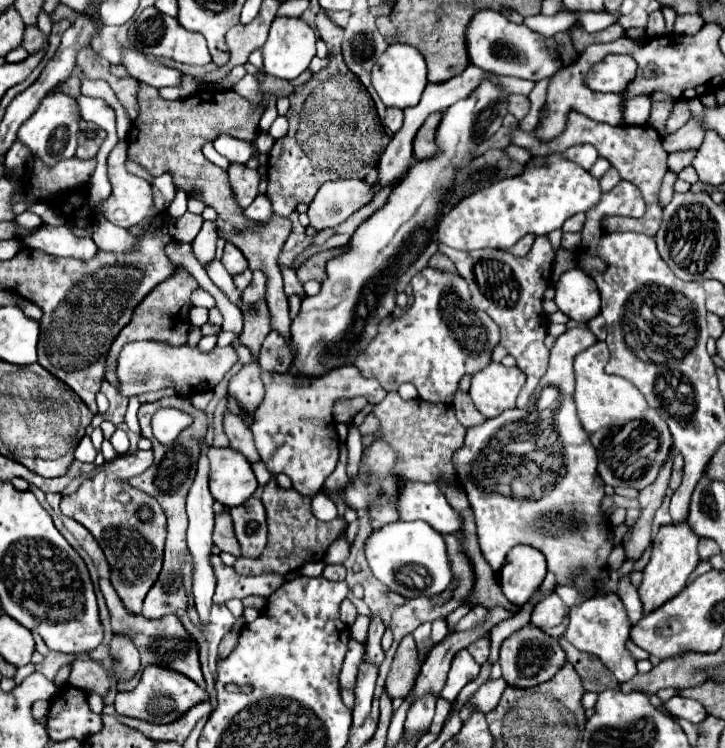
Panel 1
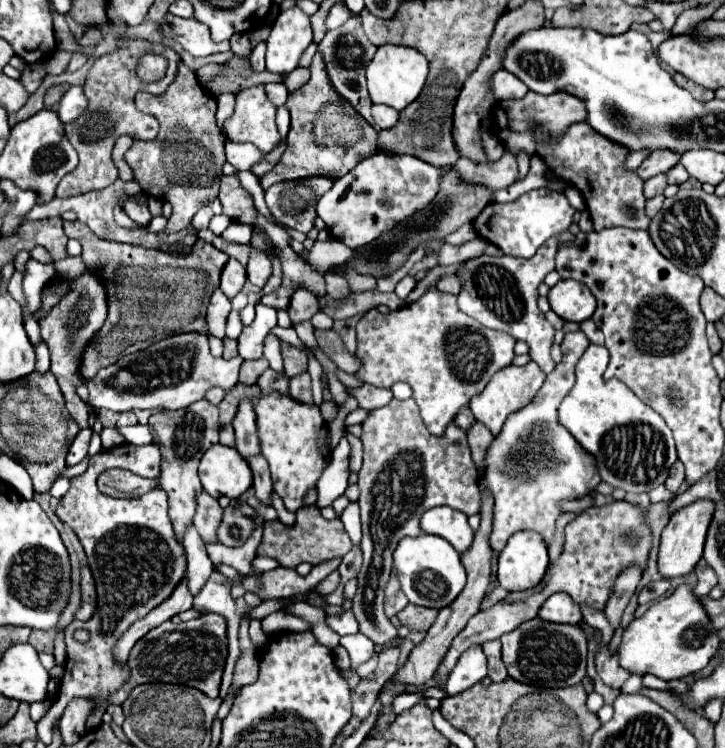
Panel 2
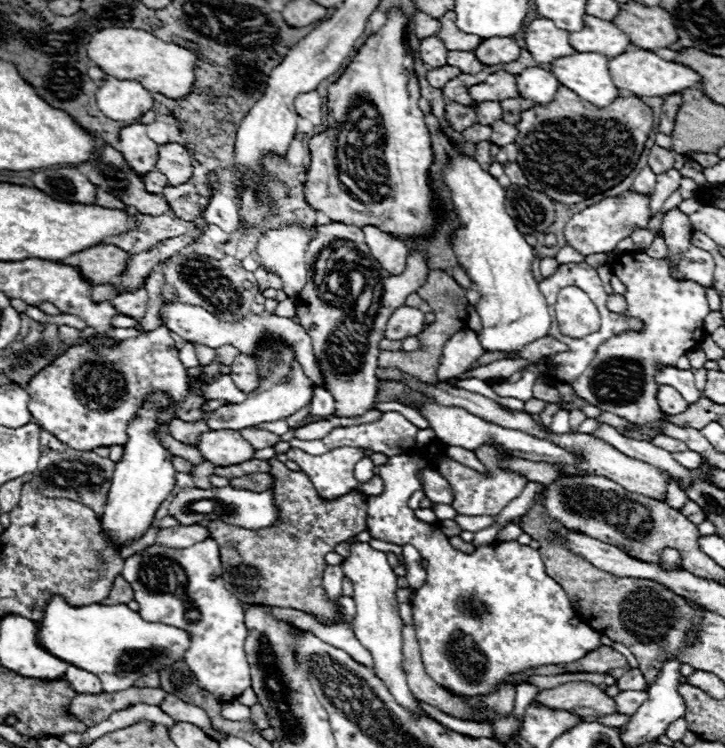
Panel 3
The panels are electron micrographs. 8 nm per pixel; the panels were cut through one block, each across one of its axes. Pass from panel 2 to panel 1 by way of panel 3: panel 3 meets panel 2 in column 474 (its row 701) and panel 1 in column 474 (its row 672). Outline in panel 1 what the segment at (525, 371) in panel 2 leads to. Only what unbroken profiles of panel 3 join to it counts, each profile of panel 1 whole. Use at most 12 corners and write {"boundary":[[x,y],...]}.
{"boundary":[[492,362],[472,376],[470,398],[486,418],[516,408],[526,376]]}

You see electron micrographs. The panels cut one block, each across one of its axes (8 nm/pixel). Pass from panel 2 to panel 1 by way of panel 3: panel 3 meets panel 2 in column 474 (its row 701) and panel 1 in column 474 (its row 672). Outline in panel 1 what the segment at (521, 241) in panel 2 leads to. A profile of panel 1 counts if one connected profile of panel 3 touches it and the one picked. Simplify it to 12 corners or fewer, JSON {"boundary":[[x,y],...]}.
{"boundary":[[546,156],[464,198],[438,242],[510,248],[560,230],[602,196],[588,170]]}

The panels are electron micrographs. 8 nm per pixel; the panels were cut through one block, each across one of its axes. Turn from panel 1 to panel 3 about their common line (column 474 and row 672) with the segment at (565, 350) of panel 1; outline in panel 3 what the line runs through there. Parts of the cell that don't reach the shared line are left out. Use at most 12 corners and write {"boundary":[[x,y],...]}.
{"boundary":[[422,452],[380,466],[368,532],[428,562],[412,620],[456,696],[568,664],[600,632],[540,552],[464,554],[408,506]]}

